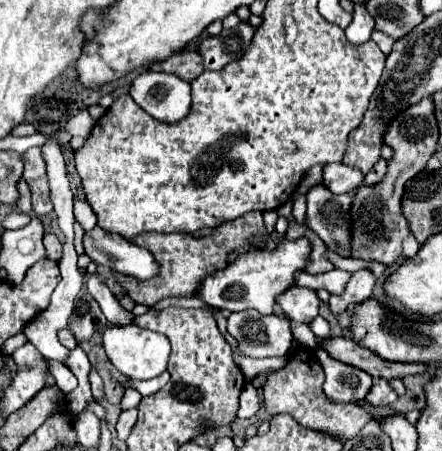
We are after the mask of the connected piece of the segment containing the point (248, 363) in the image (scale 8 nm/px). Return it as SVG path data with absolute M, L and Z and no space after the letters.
M233 353L233 360L242 371L247 382L257 377L261 372L279 370L288 361L288 355L282 357L271 357L264 359L252 359L237 353Z

